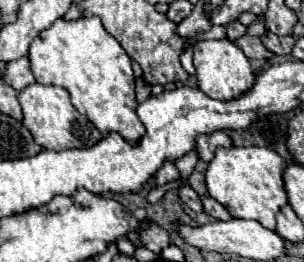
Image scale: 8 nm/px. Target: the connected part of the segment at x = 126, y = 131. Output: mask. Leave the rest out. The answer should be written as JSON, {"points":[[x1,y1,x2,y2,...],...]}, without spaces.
{"points":[[98,16,78,18,74,22,60,18,48,30,42,30,38,38,34,38,28,58,36,82,66,88,74,108,84,114,102,132,102,136,116,132,130,144,138,144,144,136,144,126,136,116,138,102,134,96,130,56,118,40,104,30]]}

